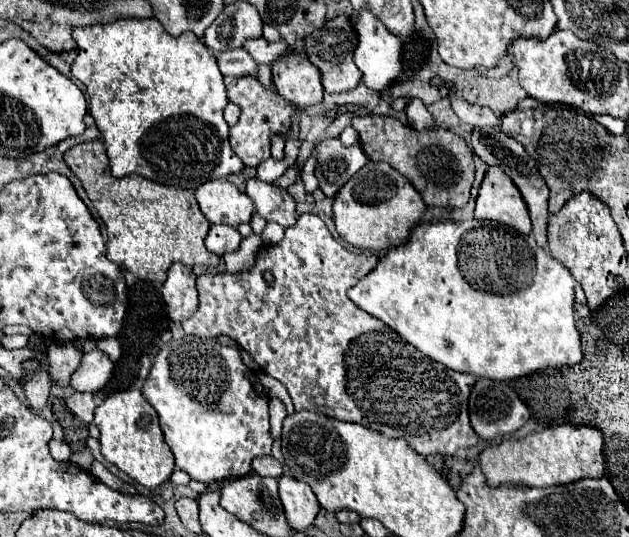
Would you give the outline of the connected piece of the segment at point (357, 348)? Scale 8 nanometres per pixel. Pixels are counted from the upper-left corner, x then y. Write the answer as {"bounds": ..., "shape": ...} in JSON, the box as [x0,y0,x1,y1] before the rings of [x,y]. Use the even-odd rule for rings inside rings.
{"bounds":[181,213,479,457],"shape":[[[303,213],[299,215],[297,223],[293,227],[287,227],[285,229],[285,235],[279,243],[275,245],[265,245],[259,255],[257,255],[257,265],[253,269],[245,269],[241,273],[209,273],[209,275],[199,275],[197,277],[197,291],[199,291],[199,309],[197,313],[193,313],[191,319],[185,319],[181,323],[183,331],[187,335],[197,335],[197,337],[217,337],[217,335],[229,335],[231,339],[235,339],[245,351],[251,353],[251,357],[257,361],[257,365],[271,377],[275,377],[277,381],[281,381],[287,389],[287,393],[291,395],[293,399],[293,405],[295,405],[295,411],[313,411],[317,415],[325,415],[325,417],[331,417],[331,419],[337,419],[337,421],[351,421],[351,423],[359,423],[371,431],[379,431],[383,433],[385,437],[391,437],[391,439],[405,439],[407,445],[417,451],[419,455],[427,457],[427,455],[433,455],[433,453],[439,453],[439,455],[455,455],[457,449],[469,449],[473,445],[477,445],[479,437],[477,433],[473,431],[471,423],[469,423],[469,407],[467,407],[467,401],[469,401],[469,393],[471,393],[471,387],[475,383],[475,377],[469,375],[469,373],[459,373],[459,371],[453,371],[453,369],[447,369],[443,367],[441,363],[425,357],[419,349],[415,349],[413,345],[409,345],[407,341],[403,341],[399,337],[399,333],[395,333],[391,327],[387,327],[383,321],[379,321],[377,317],[361,311],[359,307],[355,307],[355,303],[347,297],[347,291],[361,279],[365,277],[369,271],[373,271],[373,267],[377,265],[377,257],[375,253],[353,253],[353,251],[347,251],[341,243],[337,243],[333,239],[333,235],[329,233],[329,229],[325,227],[323,219],[313,215],[313,213]],[[263,271],[273,271],[275,275],[275,283],[273,285],[267,285],[267,281],[263,279]]]}

